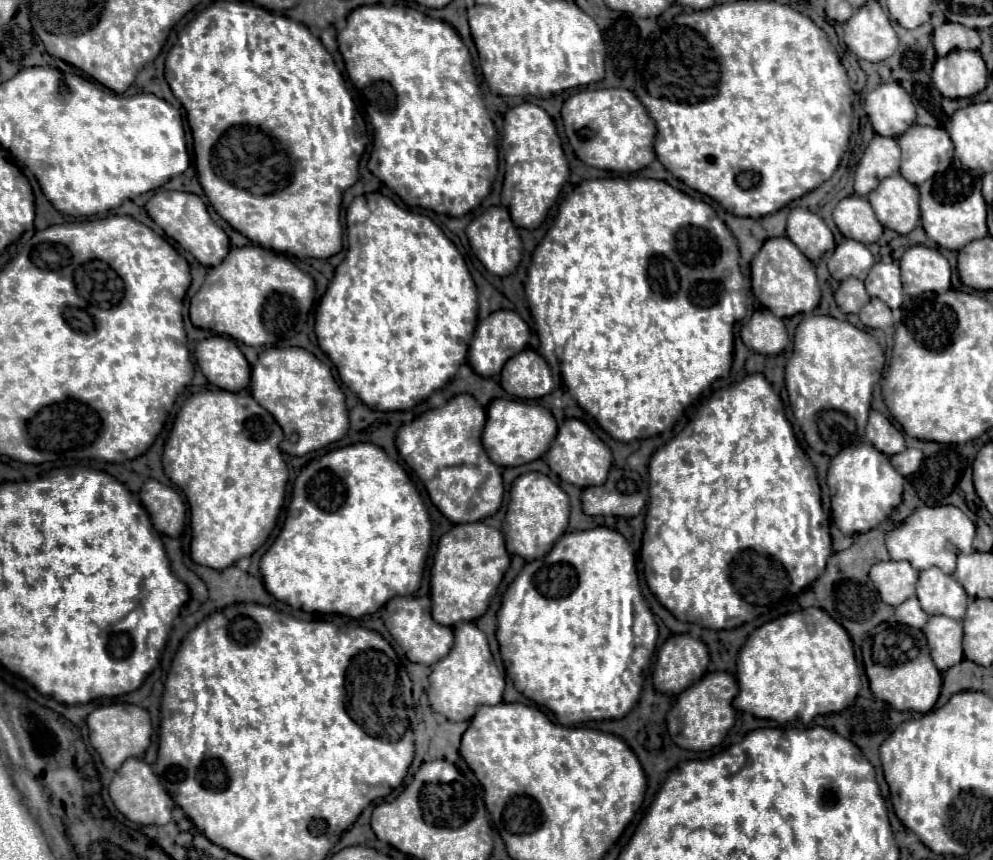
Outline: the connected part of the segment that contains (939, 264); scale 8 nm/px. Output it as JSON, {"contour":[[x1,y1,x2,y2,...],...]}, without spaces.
{"contour":[[914,245,906,249,900,259,900,269,904,293,910,297,926,291,950,289,950,265,936,249,924,245]]}

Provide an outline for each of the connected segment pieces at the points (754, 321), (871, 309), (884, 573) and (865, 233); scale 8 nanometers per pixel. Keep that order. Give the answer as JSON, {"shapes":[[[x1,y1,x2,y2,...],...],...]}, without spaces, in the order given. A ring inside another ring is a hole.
{"shapes":[[[766,309,754,311,750,321,740,329,744,345,762,355,778,355,788,345,788,331,782,319]],[[870,299,870,303,860,311,860,321,872,329,886,329,892,325,892,311,880,299]],[[880,561,872,565,870,579,880,593,880,599,896,607,914,595,918,571,908,561]],[[850,195,842,199,832,213,832,219,840,233,848,239,856,239,864,245,870,245,880,239,884,227,876,219,868,199,860,195]]]}

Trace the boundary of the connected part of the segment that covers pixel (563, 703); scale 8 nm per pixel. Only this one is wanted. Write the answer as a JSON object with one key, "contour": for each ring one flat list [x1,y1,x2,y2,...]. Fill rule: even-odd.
{"contour":[[594,527,588,531,568,531,564,533,554,549,544,555,542,559,536,559,532,563,526,563,520,575,508,585,506,593,502,595,502,603,498,609,498,629,496,639,500,643,500,655,506,667,508,677,514,681,514,687,534,703,550,709,562,725,576,725,584,721,602,721,602,719,622,719,634,705,636,705,645,672,648,669,650,658,656,650,658,639,658,627,654,621,654,615,642,596,638,575,636,575,636,556,630,543,614,529,608,527]]}

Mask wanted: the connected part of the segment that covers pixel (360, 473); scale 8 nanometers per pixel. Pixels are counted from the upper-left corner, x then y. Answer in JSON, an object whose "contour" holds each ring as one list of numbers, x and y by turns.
{"contour":[[356,443,330,451,300,471,298,487,294,481,288,517,280,535,264,553,260,573,268,593,294,609,356,619,376,613,396,595,412,595,418,591,430,543,432,523,408,473,382,447]]}

